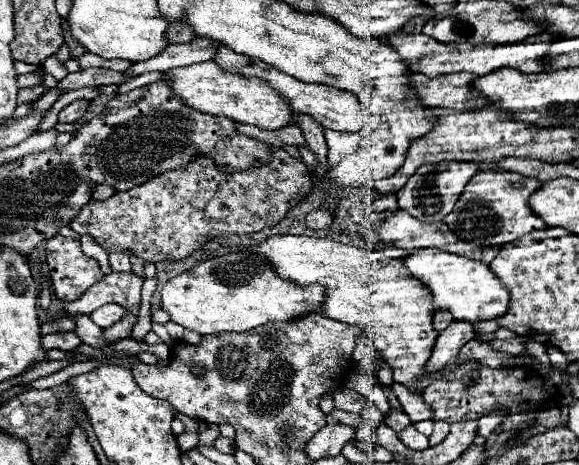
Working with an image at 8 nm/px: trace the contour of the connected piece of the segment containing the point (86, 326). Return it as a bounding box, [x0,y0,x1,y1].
[73,315,109,349]

